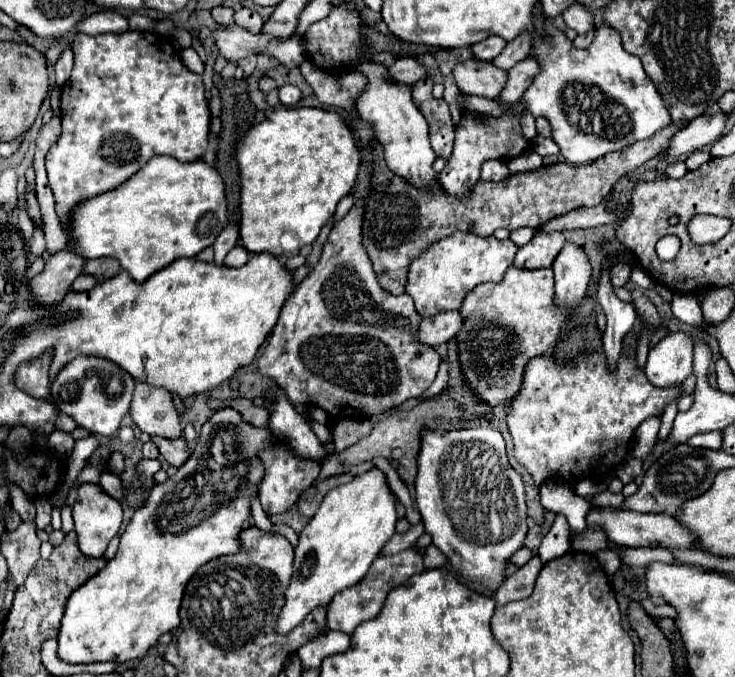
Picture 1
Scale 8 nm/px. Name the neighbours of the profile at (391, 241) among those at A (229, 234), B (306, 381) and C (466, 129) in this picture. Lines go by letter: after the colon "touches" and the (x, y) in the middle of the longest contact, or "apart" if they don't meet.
A: apart
B: touches (368, 254)
C: touches (459, 197)

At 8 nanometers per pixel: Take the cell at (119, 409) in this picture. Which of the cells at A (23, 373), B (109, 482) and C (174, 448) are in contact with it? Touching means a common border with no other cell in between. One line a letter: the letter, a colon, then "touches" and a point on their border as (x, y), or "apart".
A: touches (51, 390)
B: apart
C: apart

